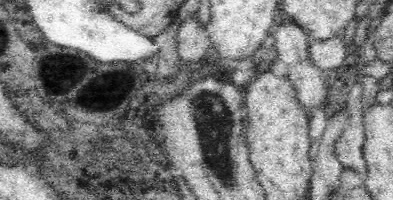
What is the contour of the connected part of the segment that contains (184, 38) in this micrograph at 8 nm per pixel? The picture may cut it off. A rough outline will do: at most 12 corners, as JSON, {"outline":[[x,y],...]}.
{"outline":[[198,17],[181,22],[180,60],[208,62],[212,44]]}

